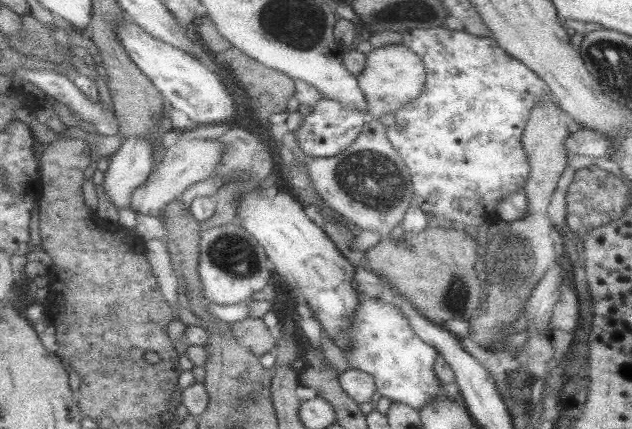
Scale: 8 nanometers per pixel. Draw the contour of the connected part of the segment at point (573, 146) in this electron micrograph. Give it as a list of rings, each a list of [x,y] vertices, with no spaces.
[[[588,128],[569,133],[562,145],[571,156],[606,156],[611,148],[608,136]]]

